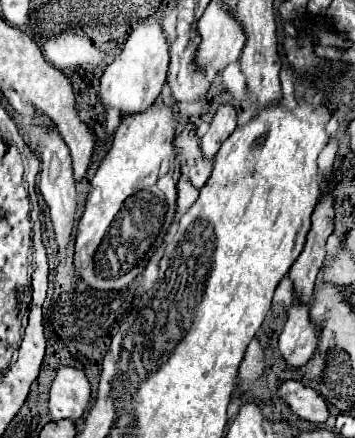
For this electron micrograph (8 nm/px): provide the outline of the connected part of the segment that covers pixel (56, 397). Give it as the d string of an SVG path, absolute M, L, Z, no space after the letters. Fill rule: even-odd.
M61 366L49 390L51 418L55 422L63 418L81 418L89 406L89 394L91 386L85 372L71 366Z

